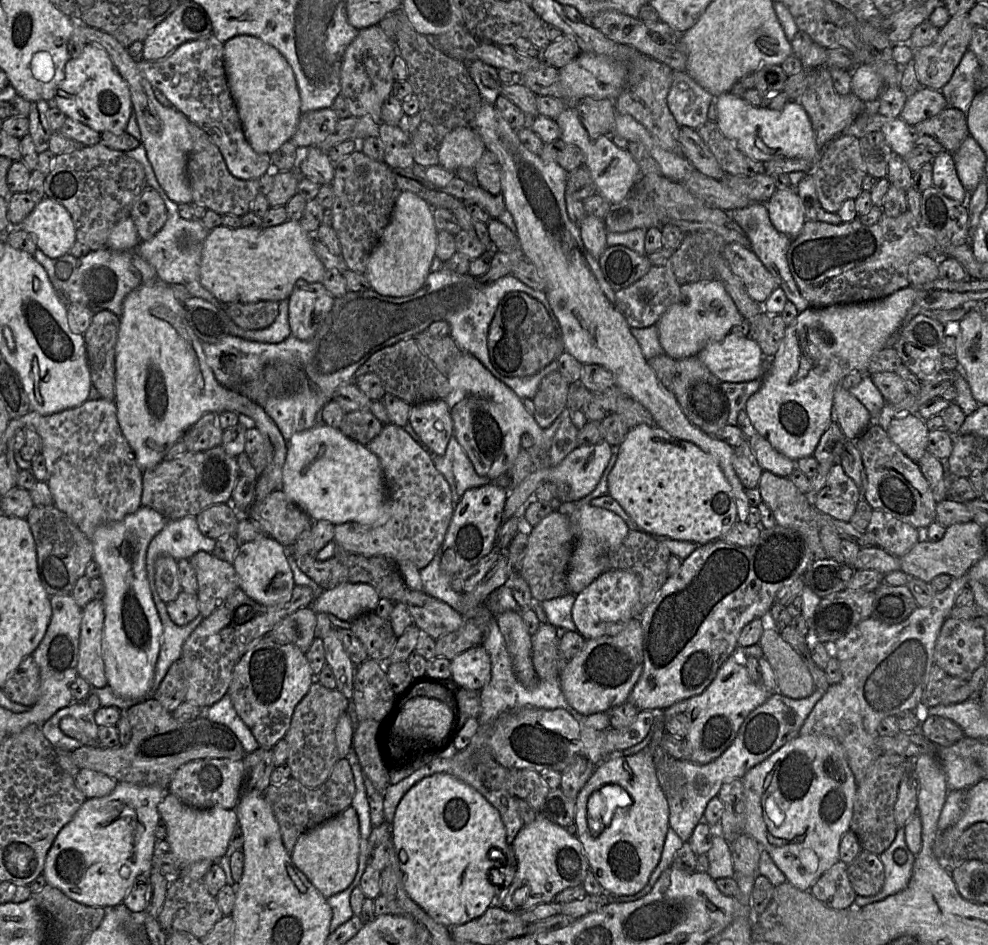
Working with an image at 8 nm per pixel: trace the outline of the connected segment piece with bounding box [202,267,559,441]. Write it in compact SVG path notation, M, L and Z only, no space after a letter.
M443 267L431 271L424 285L408 296L382 296L373 289L368 289L347 291L345 295L334 298L332 309L314 337L308 341L290 335L280 343L261 343L228 335L216 343L202 343L202 350L215 379L222 386L239 392L263 408L286 441L293 434L316 425L318 411L332 401L339 385L354 380L358 368L374 353L401 340L415 338L437 321L449 324L449 336L461 352L475 356L520 399L532 400L541 380L558 371L557 362L552 361L531 376L507 377L494 368L488 351L488 332L497 306L506 294L516 291L524 292L539 301L558 329L558 320L545 291L535 290L512 275L483 285L468 273L458 274Z

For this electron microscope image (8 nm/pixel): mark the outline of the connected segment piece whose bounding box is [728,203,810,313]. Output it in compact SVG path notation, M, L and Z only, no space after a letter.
M752 203L747 207L733 209L728 212L730 212L732 219L745 231L750 240L751 250L772 274L778 287L783 289L787 300L795 305L798 313L810 307L808 301L804 299L799 292L787 260L787 252L794 238L779 232L773 226L766 204Z

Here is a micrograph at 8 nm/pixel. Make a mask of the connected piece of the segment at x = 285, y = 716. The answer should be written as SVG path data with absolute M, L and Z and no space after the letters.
M269 636L258 640L234 667L228 692L232 704L263 749L272 750L290 727L294 709L315 681L306 655L294 644L280 644Z

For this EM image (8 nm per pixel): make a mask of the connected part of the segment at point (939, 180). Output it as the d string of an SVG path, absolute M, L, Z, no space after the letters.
M943 150L934 156L932 164L933 186L947 197L963 203L966 190L958 177L953 154Z

